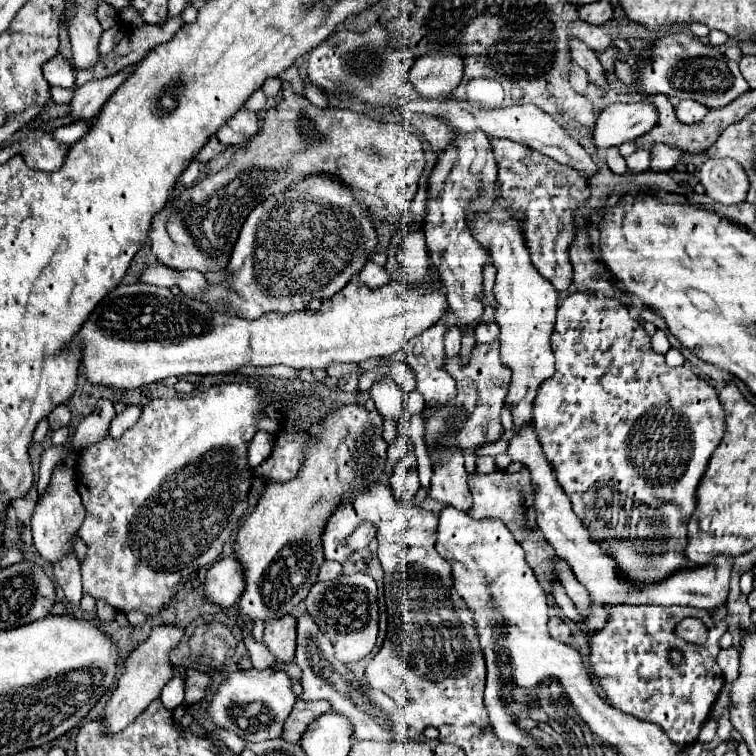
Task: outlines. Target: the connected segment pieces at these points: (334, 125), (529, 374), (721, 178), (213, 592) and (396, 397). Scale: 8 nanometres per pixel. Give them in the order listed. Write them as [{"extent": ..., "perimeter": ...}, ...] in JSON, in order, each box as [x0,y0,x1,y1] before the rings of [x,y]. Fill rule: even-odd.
[{"extent":[150,88,424,270],"perimeter":[[[284,88],[284,100],[266,112],[260,134],[252,138],[246,146],[238,148],[232,156],[232,162],[224,170],[208,174],[192,188],[186,188],[178,198],[172,198],[154,216],[150,226],[152,252],[162,264],[174,270],[224,270],[228,266],[230,252],[240,234],[240,228],[252,208],[264,202],[264,198],[286,190],[288,186],[292,186],[292,182],[300,182],[312,174],[328,174],[332,178],[338,178],[344,186],[352,190],[354,198],[370,210],[374,222],[398,224],[406,216],[410,216],[410,204],[418,190],[418,178],[422,170],[424,152],[420,148],[420,140],[402,124],[376,122],[366,114],[344,108],[318,108],[304,96],[292,92],[292,88]]]},{"extent":[472,200,558,432],"perimeter":[[[494,200],[494,206],[488,214],[480,214],[480,218],[472,220],[472,234],[478,242],[488,246],[488,252],[498,270],[494,284],[496,298],[496,324],[500,326],[500,356],[504,366],[512,370],[510,390],[506,394],[504,404],[510,408],[514,418],[514,432],[520,432],[524,424],[532,422],[534,398],[540,384],[554,374],[554,352],[550,348],[550,334],[556,322],[556,306],[558,296],[552,282],[548,282],[530,262],[528,248],[524,246],[522,228],[518,222],[510,218],[506,210],[508,202]]]},{"extent":[700,160,748,206],"perimeter":[[[706,160],[700,168],[700,182],[706,188],[706,194],[726,206],[740,204],[748,194],[748,176],[744,168],[732,160]]]},{"extent":[206,554,244,608],"perimeter":[[[234,554],[214,562],[206,574],[206,598],[222,608],[230,608],[244,592],[244,570]]]},{"extent":[370,378,410,422],"perimeter":[[[382,378],[380,382],[374,382],[370,394],[372,394],[372,400],[376,402],[376,410],[384,418],[396,418],[400,422],[410,416],[404,408],[404,392],[398,388],[394,380]]]}]

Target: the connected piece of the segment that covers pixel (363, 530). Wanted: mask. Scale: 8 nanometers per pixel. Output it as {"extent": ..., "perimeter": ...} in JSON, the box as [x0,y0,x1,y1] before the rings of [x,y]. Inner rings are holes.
{"extent":[348,522,376,550],"perimeter":[[[362,522],[362,524],[352,532],[352,536],[348,538],[348,546],[350,546],[352,550],[362,550],[362,548],[366,548],[374,538],[376,538],[376,528],[372,528],[370,522]]]}

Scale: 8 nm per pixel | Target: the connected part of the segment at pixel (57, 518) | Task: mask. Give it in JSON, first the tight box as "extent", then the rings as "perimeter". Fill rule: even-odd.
{"extent":[32,466,84,562],"perimeter":[[[60,466],[54,468],[50,486],[46,488],[46,494],[42,496],[42,500],[36,504],[34,508],[34,516],[32,516],[32,536],[34,536],[34,546],[38,550],[38,554],[46,560],[46,562],[60,562],[66,556],[70,556],[74,552],[72,542],[78,534],[78,528],[84,522],[84,506],[80,502],[80,494],[76,490],[76,480],[74,480],[74,470]]]}

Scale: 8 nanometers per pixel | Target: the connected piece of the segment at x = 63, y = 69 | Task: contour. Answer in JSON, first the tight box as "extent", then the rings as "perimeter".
{"extent":[44,54,74,88],"perimeter":[[[56,54],[48,62],[44,62],[44,78],[50,86],[60,88],[74,88],[74,68],[70,60],[66,60],[62,54]]]}

